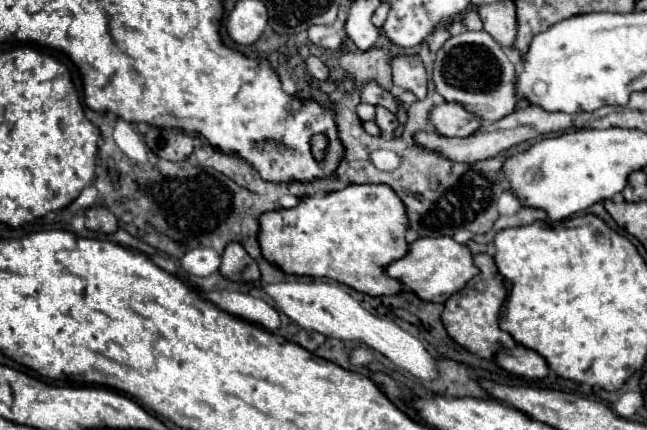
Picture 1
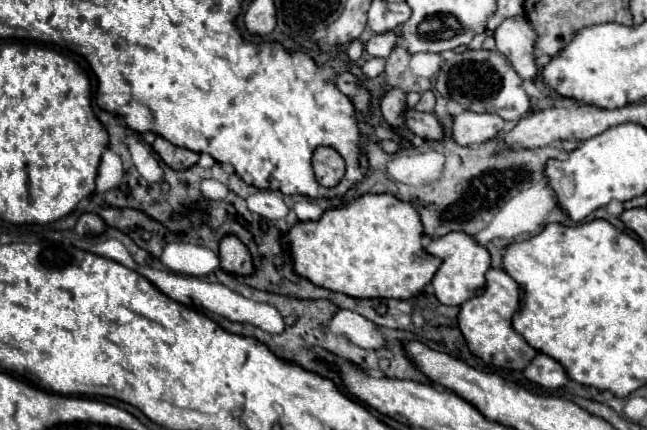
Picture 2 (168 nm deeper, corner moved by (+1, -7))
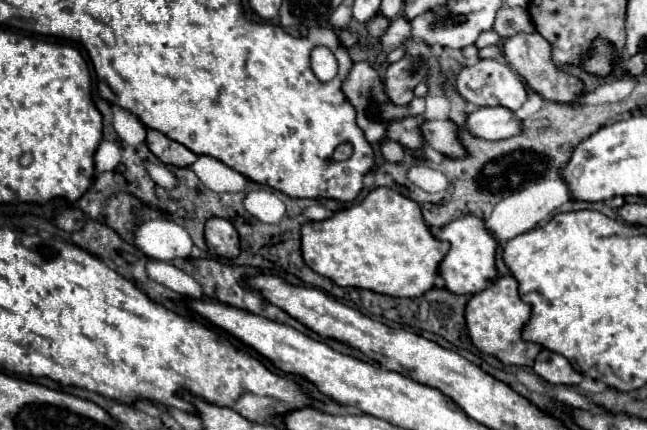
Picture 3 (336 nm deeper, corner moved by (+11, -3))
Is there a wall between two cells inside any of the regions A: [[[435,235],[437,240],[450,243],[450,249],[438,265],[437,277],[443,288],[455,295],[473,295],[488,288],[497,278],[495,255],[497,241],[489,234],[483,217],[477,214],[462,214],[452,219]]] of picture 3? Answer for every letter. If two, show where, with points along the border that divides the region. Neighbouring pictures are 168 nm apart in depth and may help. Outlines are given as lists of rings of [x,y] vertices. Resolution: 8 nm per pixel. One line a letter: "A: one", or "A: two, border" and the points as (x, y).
A: one

